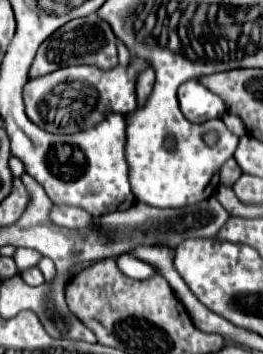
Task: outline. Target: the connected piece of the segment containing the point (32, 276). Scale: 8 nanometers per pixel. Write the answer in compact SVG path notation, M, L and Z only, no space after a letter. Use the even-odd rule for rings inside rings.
M38 268L24 270L20 276L22 276L22 278L24 278L24 282L26 282L26 284L30 284L30 286L38 286L38 284L42 284L42 282L44 282L44 276L42 276L42 272L40 272Z

